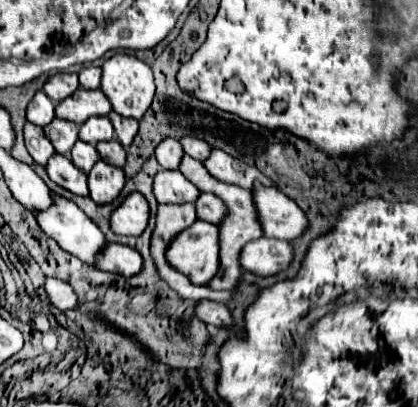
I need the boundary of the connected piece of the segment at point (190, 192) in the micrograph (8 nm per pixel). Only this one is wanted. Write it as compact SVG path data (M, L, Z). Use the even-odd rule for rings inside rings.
M161 167L153 179L153 193L159 203L195 203L201 191L179 171L167 171Z

